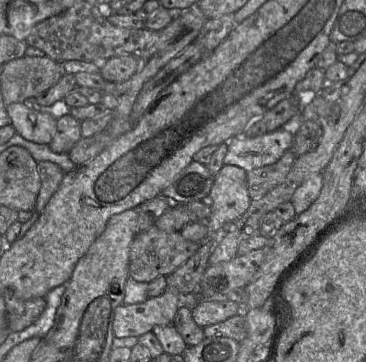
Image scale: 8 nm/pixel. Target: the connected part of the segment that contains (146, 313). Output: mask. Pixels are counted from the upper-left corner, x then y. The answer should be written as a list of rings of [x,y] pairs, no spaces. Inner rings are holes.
[[[167,285],[166,291],[160,296],[148,298],[142,303],[120,305],[113,319],[114,336],[140,337],[151,332],[155,326],[173,325],[181,304],[182,296]]]

